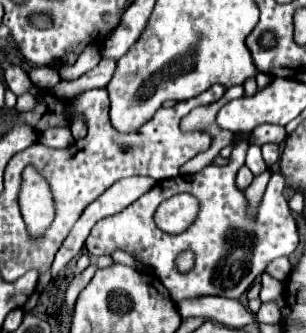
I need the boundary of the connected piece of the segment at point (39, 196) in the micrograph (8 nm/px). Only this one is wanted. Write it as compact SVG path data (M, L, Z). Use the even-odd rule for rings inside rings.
M32 166L24 170L18 203L30 236L41 236L52 223L54 202L48 182Z

